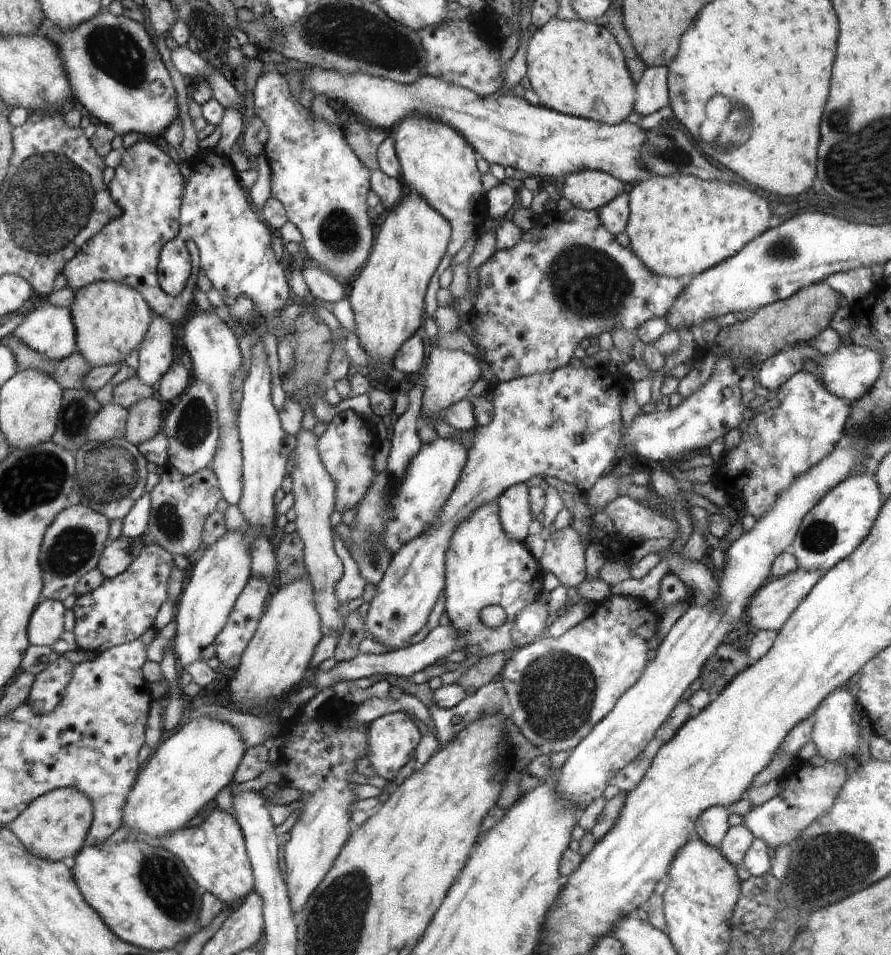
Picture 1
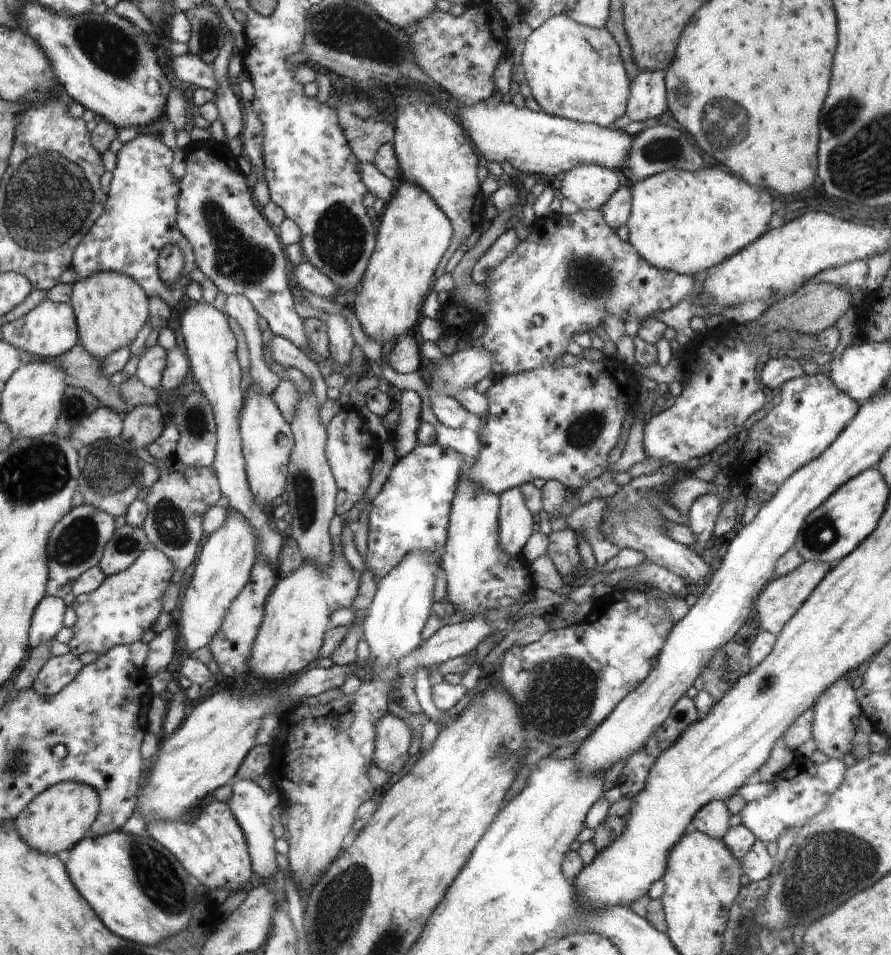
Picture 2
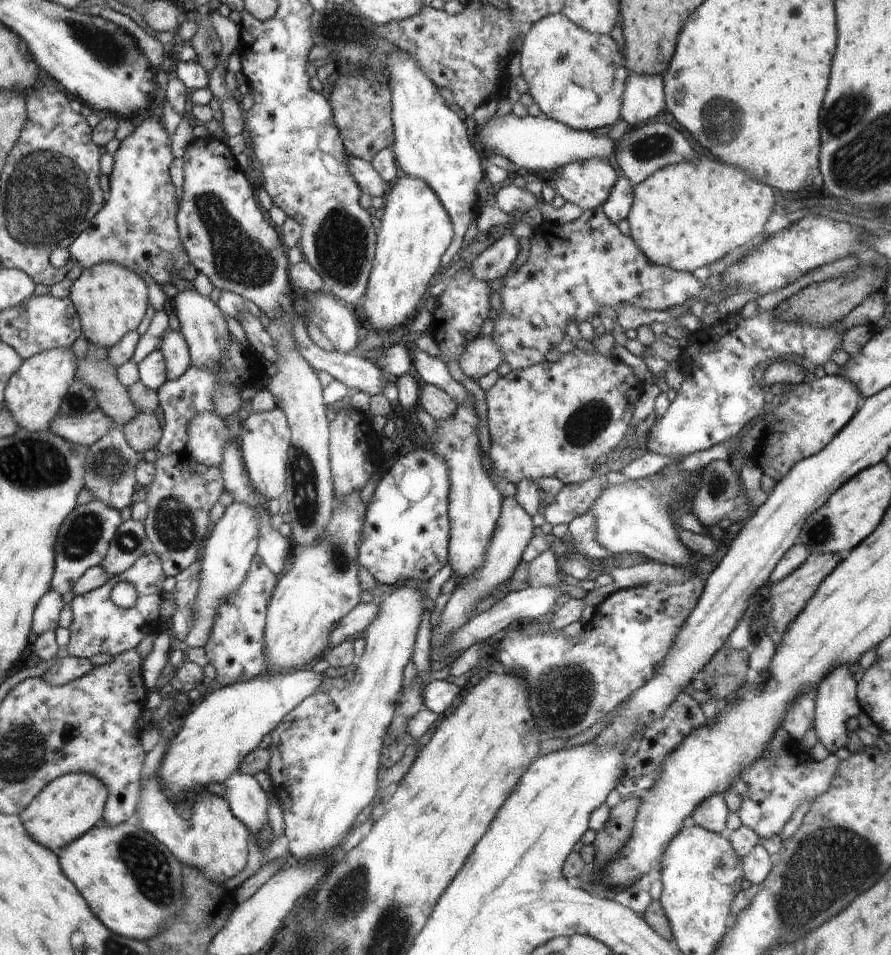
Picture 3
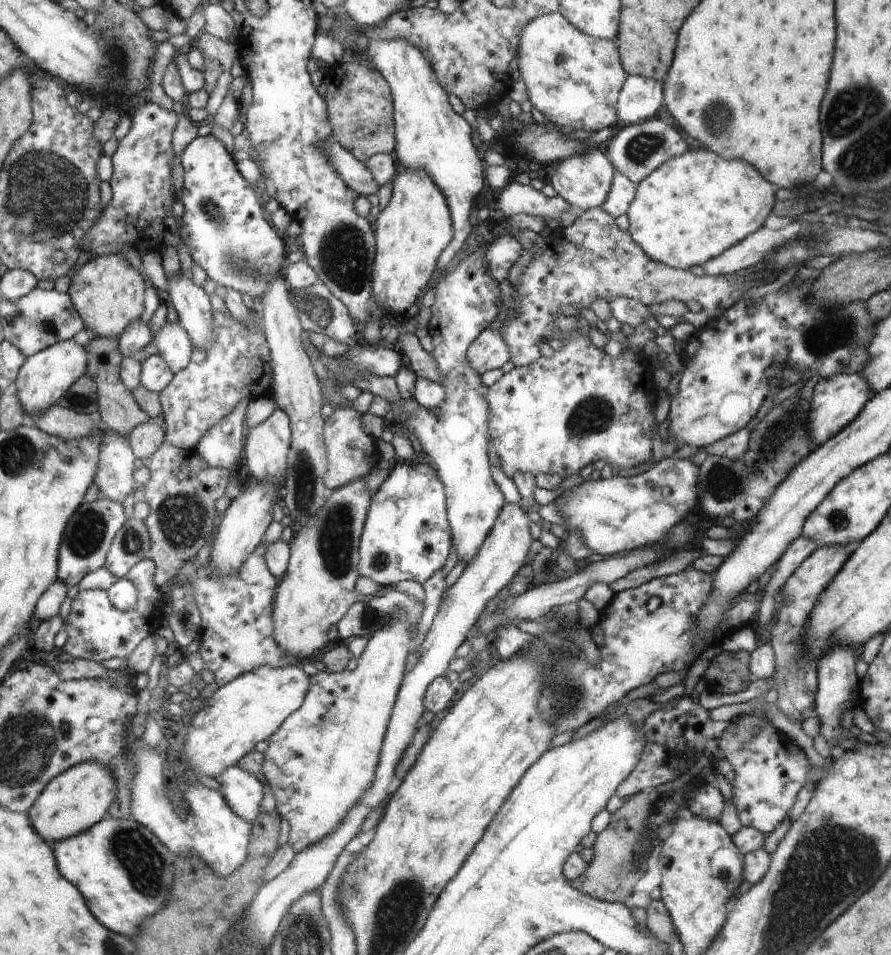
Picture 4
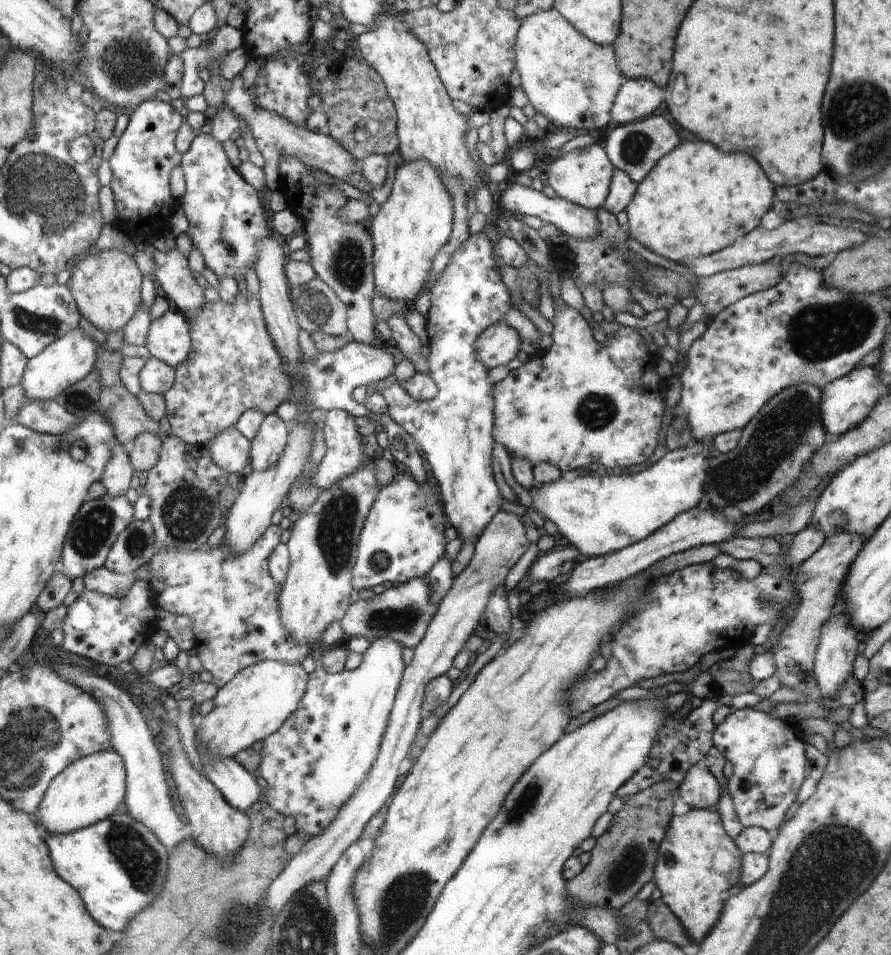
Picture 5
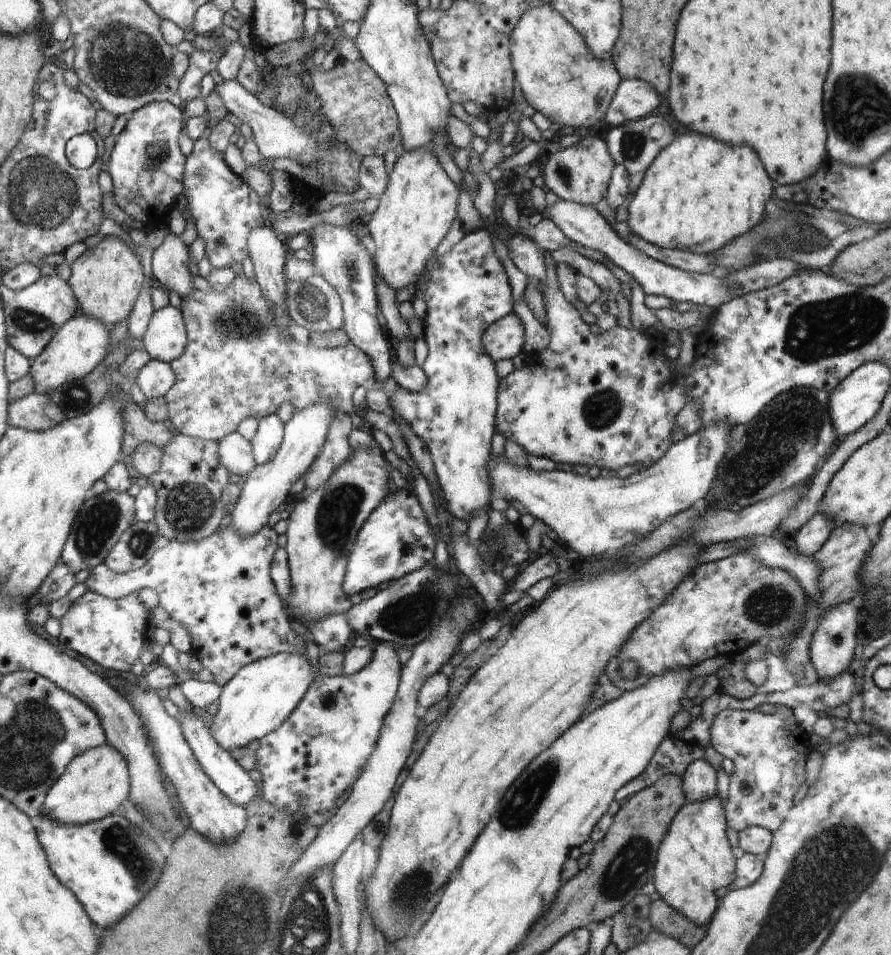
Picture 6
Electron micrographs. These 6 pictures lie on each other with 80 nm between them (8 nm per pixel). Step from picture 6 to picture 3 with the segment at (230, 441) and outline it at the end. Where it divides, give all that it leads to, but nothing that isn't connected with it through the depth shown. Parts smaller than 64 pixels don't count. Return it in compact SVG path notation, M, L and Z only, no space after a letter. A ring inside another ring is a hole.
M239 410L229 420L222 420L212 412L202 412L188 427L190 438L185 455L196 464L219 467L224 454L224 444L230 438L239 440L241 428Z

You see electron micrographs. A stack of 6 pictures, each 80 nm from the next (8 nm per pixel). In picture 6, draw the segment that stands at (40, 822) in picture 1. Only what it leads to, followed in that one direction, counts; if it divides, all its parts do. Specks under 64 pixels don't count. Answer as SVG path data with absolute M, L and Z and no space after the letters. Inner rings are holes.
M106 744L78 755L48 789L42 814L61 825L81 825L114 814L130 794L129 765L112 745Z

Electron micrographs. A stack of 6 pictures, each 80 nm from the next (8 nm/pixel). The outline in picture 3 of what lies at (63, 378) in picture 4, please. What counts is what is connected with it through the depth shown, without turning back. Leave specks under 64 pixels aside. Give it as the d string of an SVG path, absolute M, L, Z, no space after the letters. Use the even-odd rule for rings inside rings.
M52 348L24 360L5 392L6 408L19 428L30 432L49 431L50 422L58 416L70 384L77 378L78 365L79 360L70 348Z

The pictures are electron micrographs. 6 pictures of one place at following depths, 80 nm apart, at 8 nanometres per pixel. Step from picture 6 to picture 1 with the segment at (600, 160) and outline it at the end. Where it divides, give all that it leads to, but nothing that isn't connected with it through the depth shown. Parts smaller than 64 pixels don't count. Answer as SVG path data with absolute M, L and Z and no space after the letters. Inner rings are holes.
M586 169L566 177L563 197L576 208L599 211L628 189L627 184L610 173Z

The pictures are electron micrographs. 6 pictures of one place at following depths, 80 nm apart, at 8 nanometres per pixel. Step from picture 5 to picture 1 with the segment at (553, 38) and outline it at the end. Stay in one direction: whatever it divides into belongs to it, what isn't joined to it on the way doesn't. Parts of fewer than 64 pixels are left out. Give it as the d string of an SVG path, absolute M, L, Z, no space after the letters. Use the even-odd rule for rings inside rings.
M563 13L554 16L534 34L528 35L526 48L527 76L533 91L538 95L540 105L567 115L584 117L609 125L621 123L632 114L632 111L634 112L636 83L631 79L616 37L605 26L586 22L580 18L574 20L571 15Z

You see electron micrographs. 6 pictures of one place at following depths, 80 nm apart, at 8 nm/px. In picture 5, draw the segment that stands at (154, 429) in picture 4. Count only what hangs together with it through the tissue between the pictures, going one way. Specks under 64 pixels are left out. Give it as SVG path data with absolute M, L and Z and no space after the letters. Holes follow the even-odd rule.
M144 431L133 438L128 447L130 464L138 476L152 468L161 451L162 438L157 434Z

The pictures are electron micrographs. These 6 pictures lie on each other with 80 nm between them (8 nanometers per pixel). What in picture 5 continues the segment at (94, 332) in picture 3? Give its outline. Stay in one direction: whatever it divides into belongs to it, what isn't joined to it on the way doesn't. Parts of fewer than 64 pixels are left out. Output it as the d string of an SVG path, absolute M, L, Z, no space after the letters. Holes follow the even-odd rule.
M102 250L96 254L87 254L84 260L76 259L72 262L70 271L67 287L73 293L81 315L107 335L124 330L129 320L141 308L142 274L130 254L119 250Z

